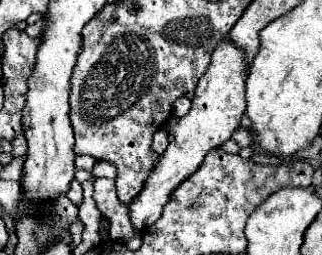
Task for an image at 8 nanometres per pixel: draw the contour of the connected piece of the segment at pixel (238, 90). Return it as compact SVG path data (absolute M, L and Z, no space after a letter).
M223 39L217 43L211 65L207 73L199 79L191 111L185 117L171 117L169 121L169 147L159 157L155 169L145 179L141 193L129 203L129 219L137 231L151 227L163 213L165 203L171 199L171 193L189 177L201 163L205 155L225 143L231 133L239 127L241 115L245 111L245 79L247 79L247 59L245 51L231 43L231 39Z

